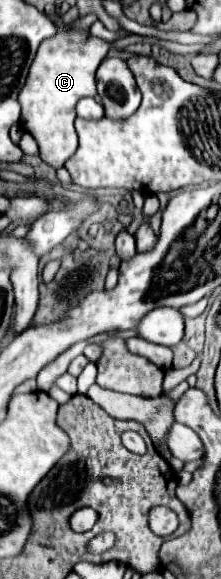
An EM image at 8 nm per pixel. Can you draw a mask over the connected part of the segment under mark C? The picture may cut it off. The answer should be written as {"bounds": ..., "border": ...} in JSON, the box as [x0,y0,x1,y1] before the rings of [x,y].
{"bounds":[19,26,192,168],"border":[[[65,26],[59,28],[57,36],[43,40],[37,50],[35,62],[31,64],[27,84],[19,94],[21,102],[21,124],[39,144],[39,156],[43,162],[53,168],[63,168],[63,164],[77,150],[77,132],[75,132],[75,104],[85,96],[95,96],[95,72],[101,60],[107,56],[109,48],[123,49],[130,44],[143,42],[158,44],[174,54],[187,55],[192,53],[191,46],[177,42],[161,40],[149,36],[131,34],[114,42],[101,38],[91,38],[85,30],[65,32]]]}

